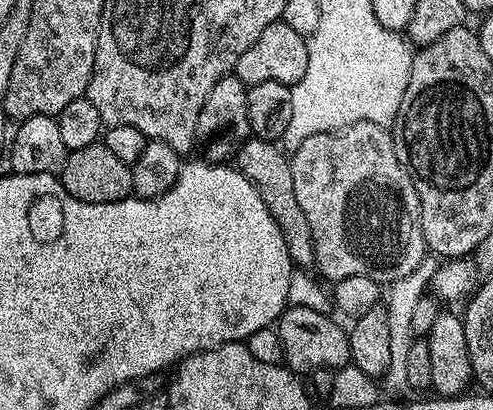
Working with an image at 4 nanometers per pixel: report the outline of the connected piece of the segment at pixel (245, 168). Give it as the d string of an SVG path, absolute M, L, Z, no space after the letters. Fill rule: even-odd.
M251 137L235 153L234 166L258 189L261 201L265 201L265 209L269 209L273 221L277 221L285 237L292 264L299 269L314 268L313 237L309 233L309 220L301 210L301 205L297 202L297 193L293 189L293 169L288 152L284 151L278 142Z

